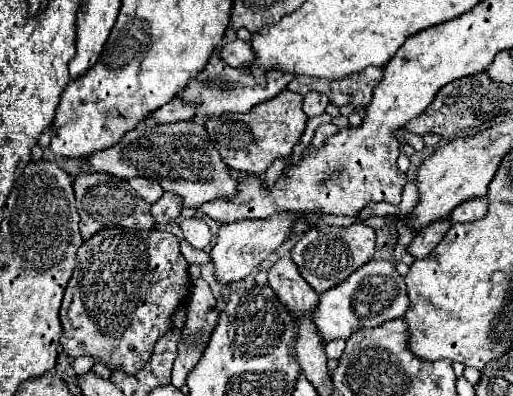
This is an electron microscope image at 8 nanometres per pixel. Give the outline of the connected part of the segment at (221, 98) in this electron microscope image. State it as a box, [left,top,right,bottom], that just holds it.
[180,61,294,117]

